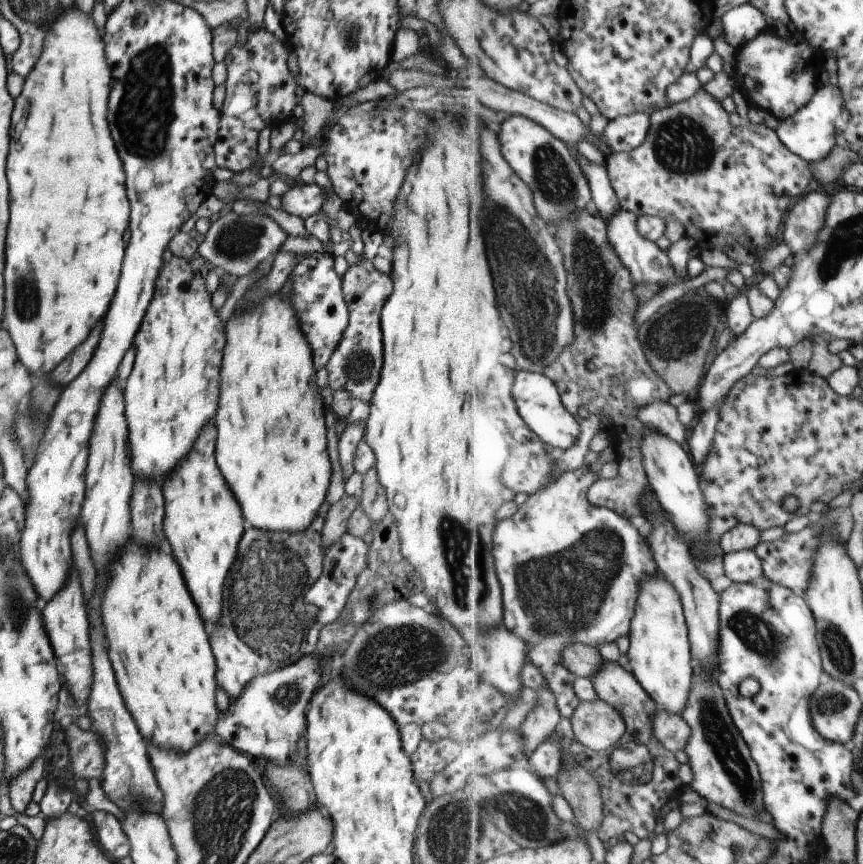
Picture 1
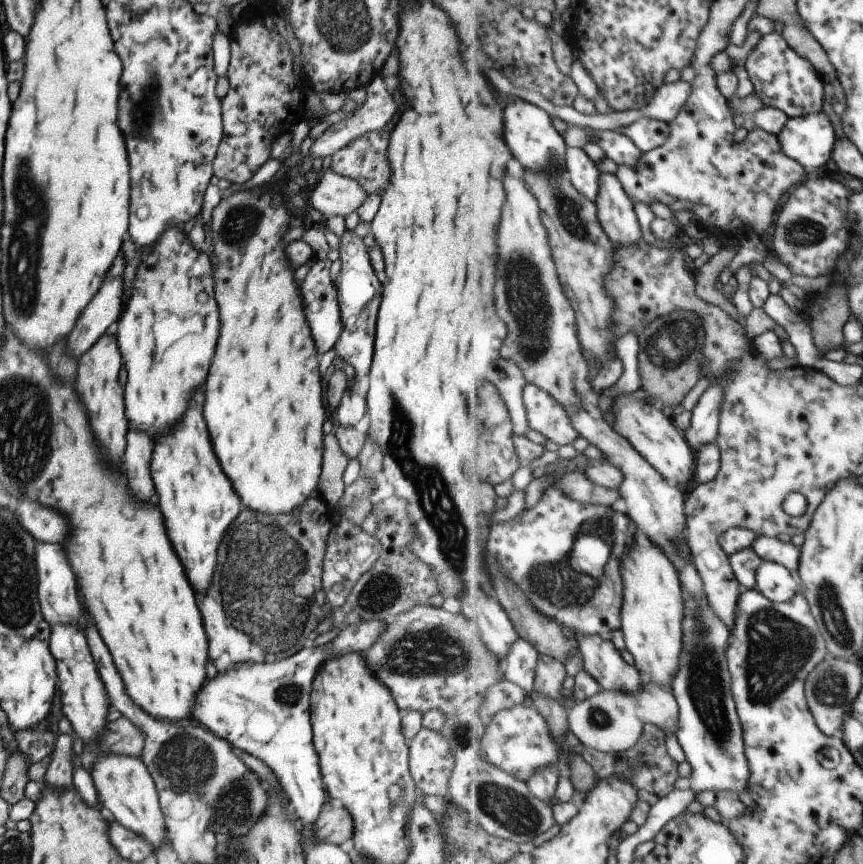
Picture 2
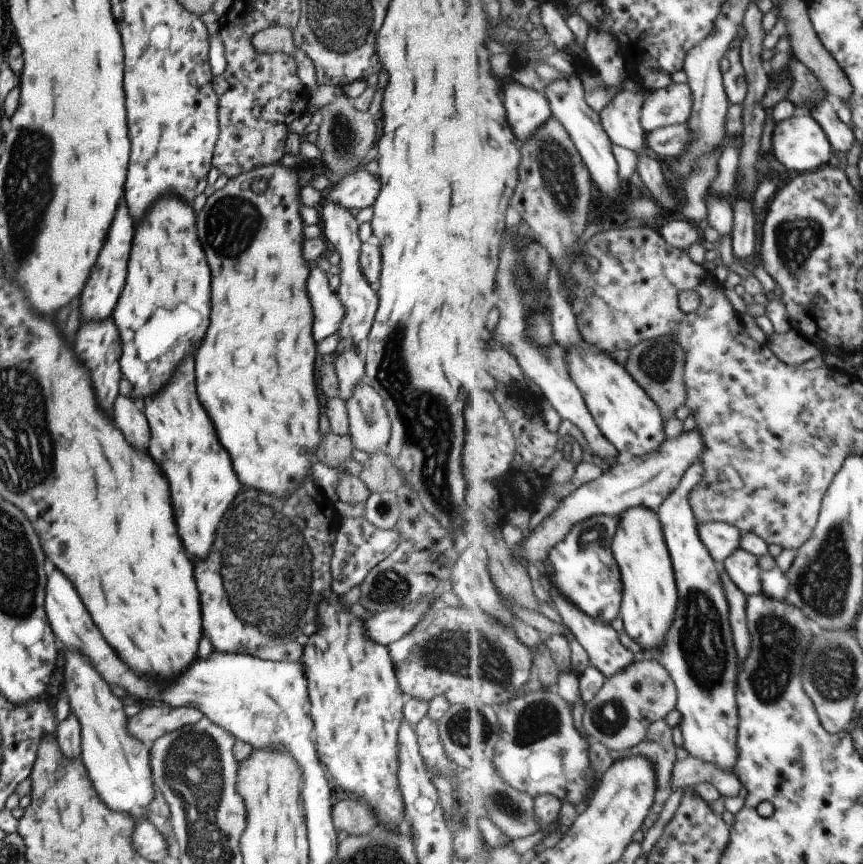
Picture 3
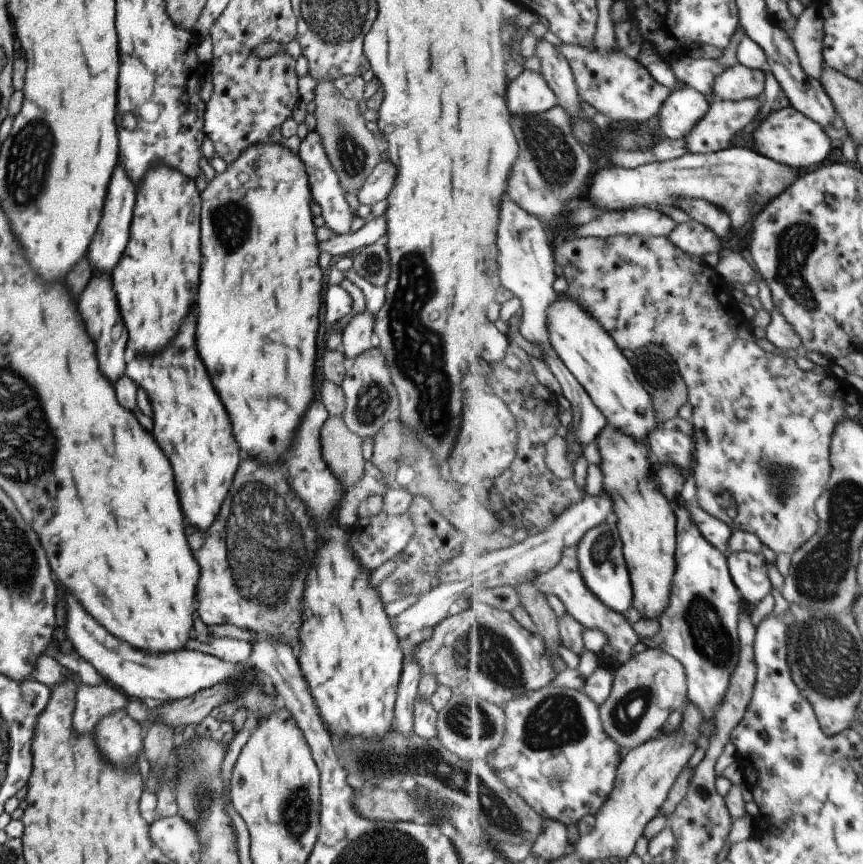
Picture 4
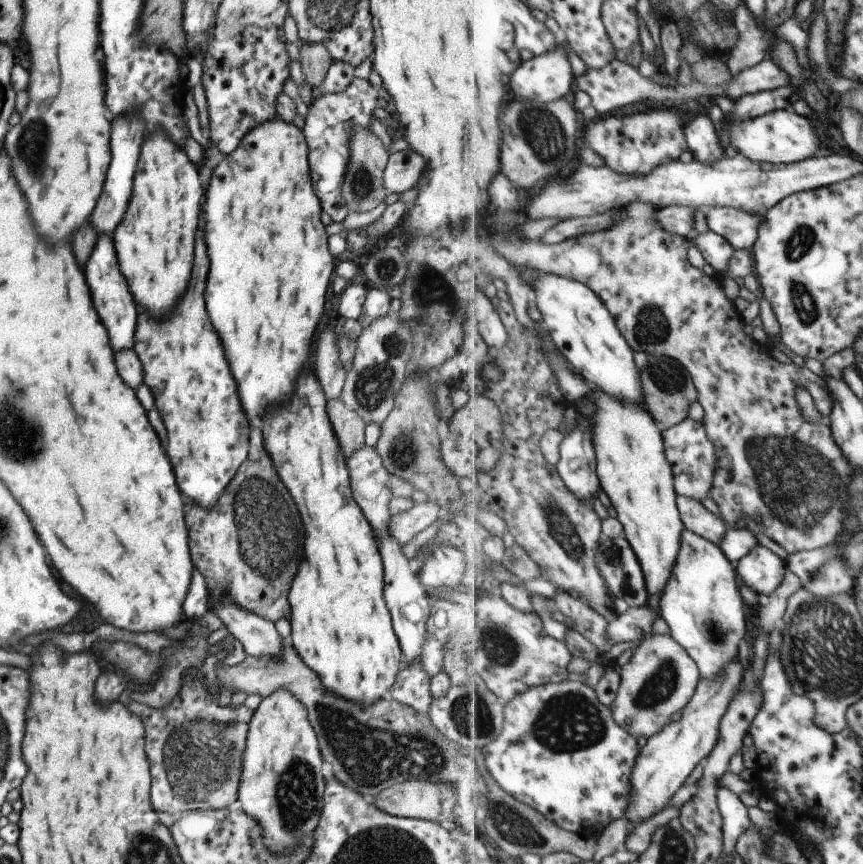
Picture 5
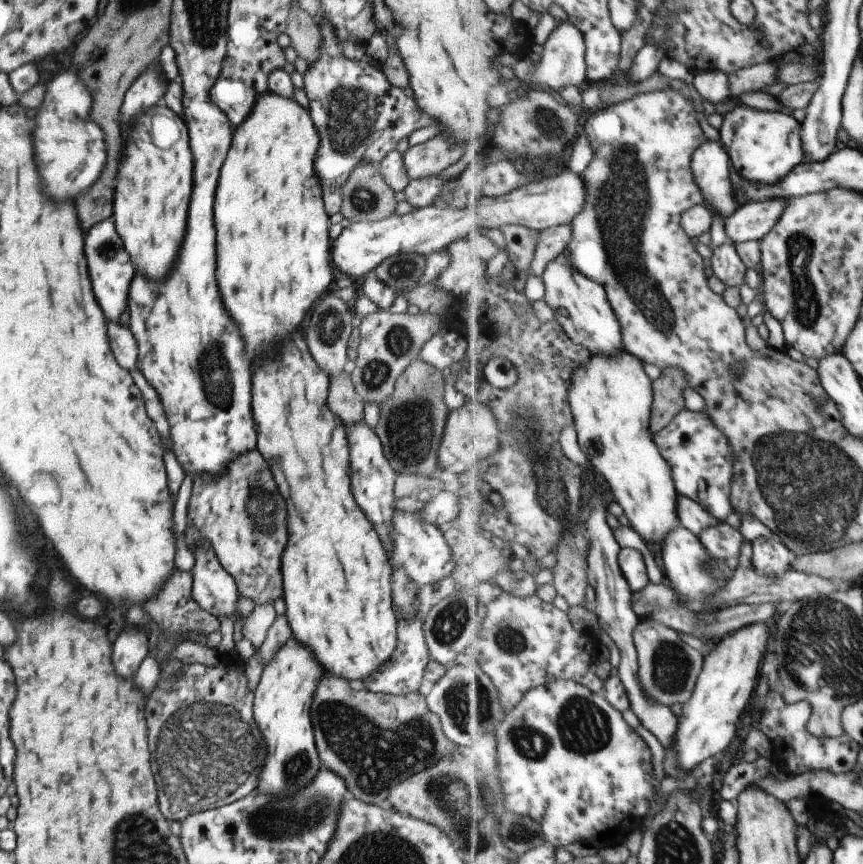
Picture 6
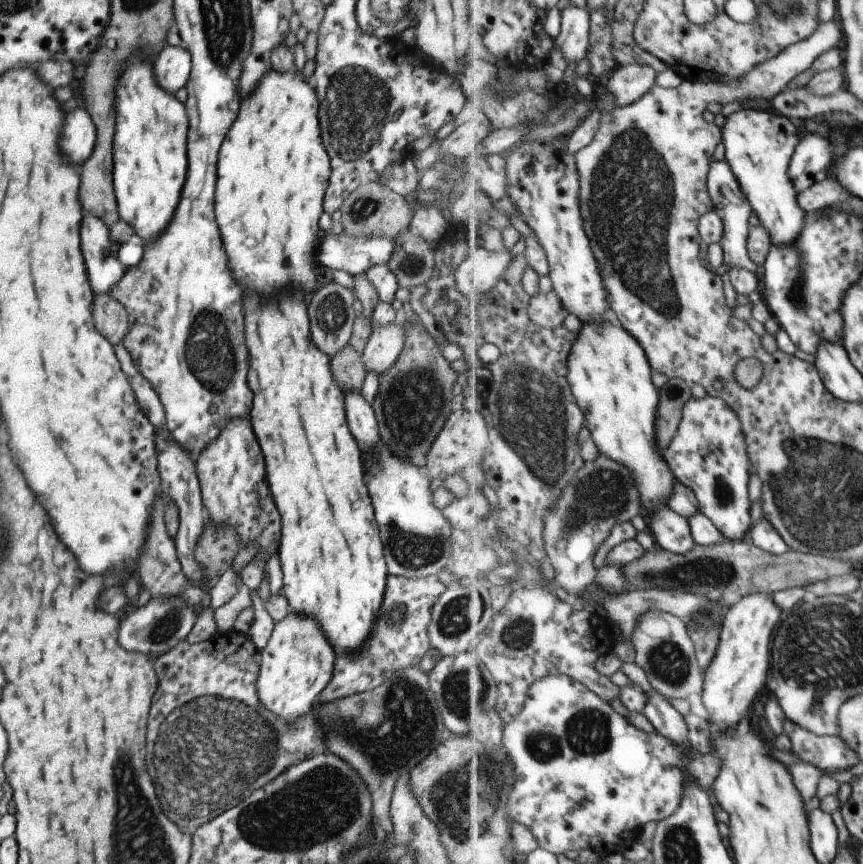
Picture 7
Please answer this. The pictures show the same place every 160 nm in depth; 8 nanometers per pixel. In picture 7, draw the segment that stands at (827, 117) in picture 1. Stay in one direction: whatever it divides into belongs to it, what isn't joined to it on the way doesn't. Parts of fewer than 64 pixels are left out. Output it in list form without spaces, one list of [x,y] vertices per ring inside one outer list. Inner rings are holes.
[[[742,108],[726,117],[722,130],[726,160],[749,199],[754,214],[771,234],[772,244],[786,249],[795,245],[806,228],[809,214],[799,206],[796,185],[791,177],[792,158],[802,141],[795,124],[785,115]]]

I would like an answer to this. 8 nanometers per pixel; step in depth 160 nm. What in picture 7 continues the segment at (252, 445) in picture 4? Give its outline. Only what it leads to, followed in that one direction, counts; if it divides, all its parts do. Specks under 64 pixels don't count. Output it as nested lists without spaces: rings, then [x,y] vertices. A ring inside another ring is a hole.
[[[269,69],[256,82],[256,87],[247,93],[238,103],[238,111],[231,126],[225,133],[225,138],[219,148],[217,158],[217,184],[215,184],[215,218],[221,232],[221,242],[227,252],[227,266],[233,272],[233,278],[251,290],[257,290],[261,294],[275,294],[277,290],[311,290],[315,286],[317,274],[313,272],[313,246],[317,244],[321,236],[320,228],[317,228],[317,218],[324,212],[322,202],[325,189],[327,188],[330,175],[330,160],[325,147],[321,142],[319,121],[317,118],[318,98],[316,97],[311,80],[303,79],[301,72],[297,69],[290,71],[276,71]]]

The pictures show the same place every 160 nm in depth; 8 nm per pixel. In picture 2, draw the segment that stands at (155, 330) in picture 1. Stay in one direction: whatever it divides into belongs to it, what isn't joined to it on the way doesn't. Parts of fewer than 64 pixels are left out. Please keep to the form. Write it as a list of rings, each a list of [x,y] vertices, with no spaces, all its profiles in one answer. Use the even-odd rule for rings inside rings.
[[[170,226],[151,246],[149,254],[139,262],[135,272],[133,288],[129,300],[125,298],[125,310],[117,322],[115,342],[121,352],[123,368],[127,370],[125,382],[125,416],[133,428],[149,436],[167,432],[183,414],[185,402],[195,386],[201,386],[213,356],[213,346],[217,340],[217,306],[213,298],[213,271],[211,261],[204,251],[196,250],[182,228]],[[175,314],[180,318],[189,318],[199,314],[203,328],[195,336],[185,336],[183,344],[176,344],[167,350],[161,362],[151,362],[153,356],[153,332],[151,322],[155,316]]]

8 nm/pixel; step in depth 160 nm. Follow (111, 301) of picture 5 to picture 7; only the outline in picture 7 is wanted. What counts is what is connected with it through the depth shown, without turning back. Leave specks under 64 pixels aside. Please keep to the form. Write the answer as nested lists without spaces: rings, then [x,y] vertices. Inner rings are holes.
[[[87,211],[83,212],[79,240],[92,294],[109,293],[125,270],[115,256],[119,245],[109,238],[105,223]]]

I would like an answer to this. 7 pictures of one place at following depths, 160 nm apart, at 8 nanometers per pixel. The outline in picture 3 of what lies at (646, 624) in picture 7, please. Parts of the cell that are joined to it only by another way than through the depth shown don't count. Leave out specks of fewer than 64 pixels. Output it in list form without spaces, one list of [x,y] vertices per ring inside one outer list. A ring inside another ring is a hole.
[[[646,655],[643,660],[633,661],[626,669],[605,681],[603,688],[591,702],[585,702],[582,726],[592,742],[600,742],[613,750],[629,750],[641,744],[648,736],[654,722],[663,720],[671,710],[677,709],[679,692],[670,670],[657,659]]]

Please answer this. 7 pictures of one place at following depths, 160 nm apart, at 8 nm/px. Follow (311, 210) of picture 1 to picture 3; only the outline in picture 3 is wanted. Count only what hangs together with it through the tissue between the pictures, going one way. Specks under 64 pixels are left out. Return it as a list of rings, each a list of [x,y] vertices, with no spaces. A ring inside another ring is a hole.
[[[364,168],[333,180],[332,187],[323,192],[325,201],[340,204],[346,209],[372,206],[377,198],[380,182],[377,175],[370,174]]]

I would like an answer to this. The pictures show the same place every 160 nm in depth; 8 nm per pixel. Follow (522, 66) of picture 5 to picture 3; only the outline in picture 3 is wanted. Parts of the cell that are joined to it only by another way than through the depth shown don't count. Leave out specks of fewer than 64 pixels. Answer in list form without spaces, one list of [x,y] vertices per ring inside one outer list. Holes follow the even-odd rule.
[[[508,81],[505,86],[505,106],[509,122],[513,126],[513,132],[519,136],[519,142],[525,142],[554,116],[552,103],[545,94],[519,82]]]

